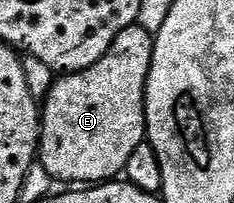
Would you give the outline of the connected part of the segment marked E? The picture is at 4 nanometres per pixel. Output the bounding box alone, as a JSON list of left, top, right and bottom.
[38,24,153,183]

